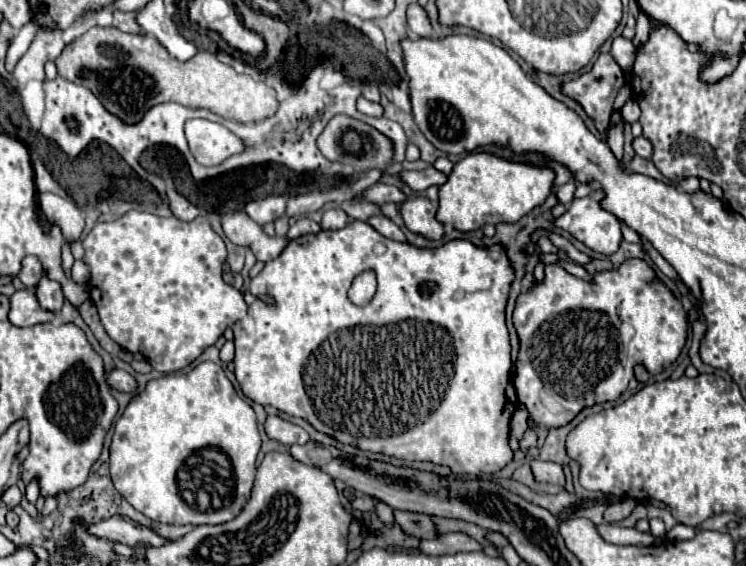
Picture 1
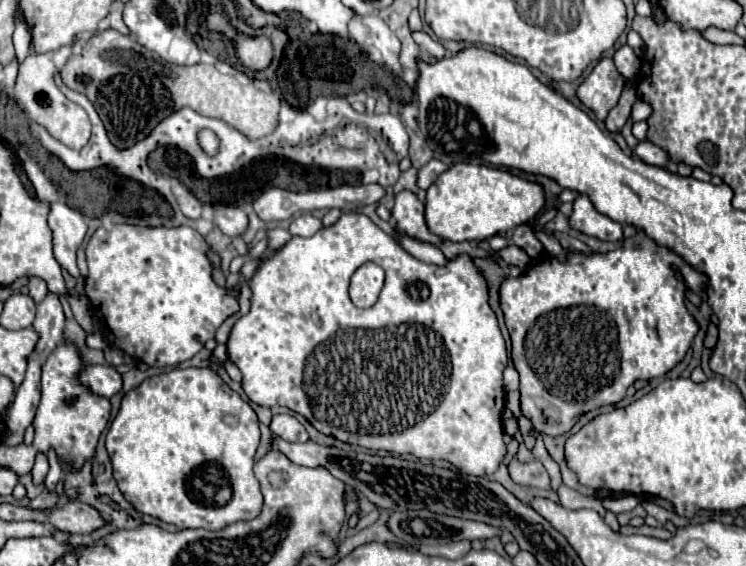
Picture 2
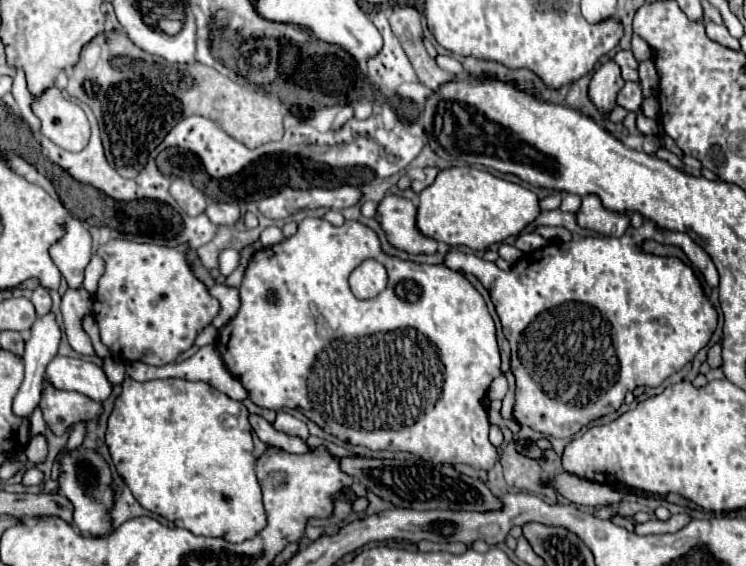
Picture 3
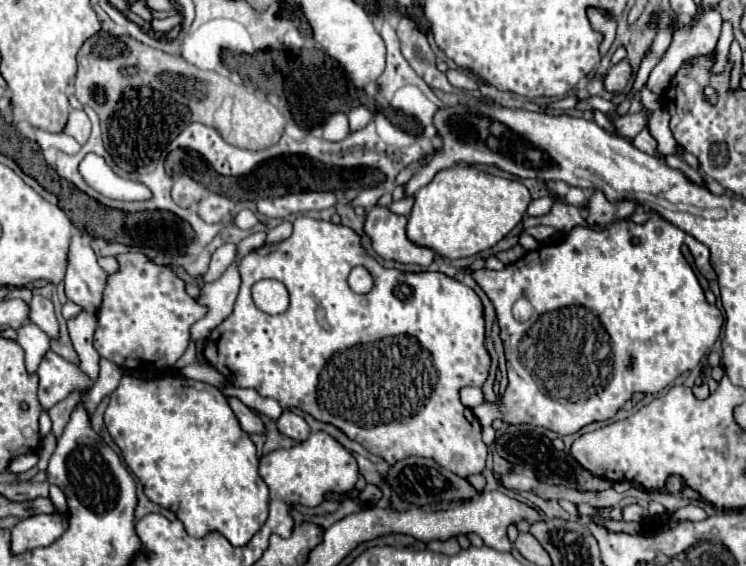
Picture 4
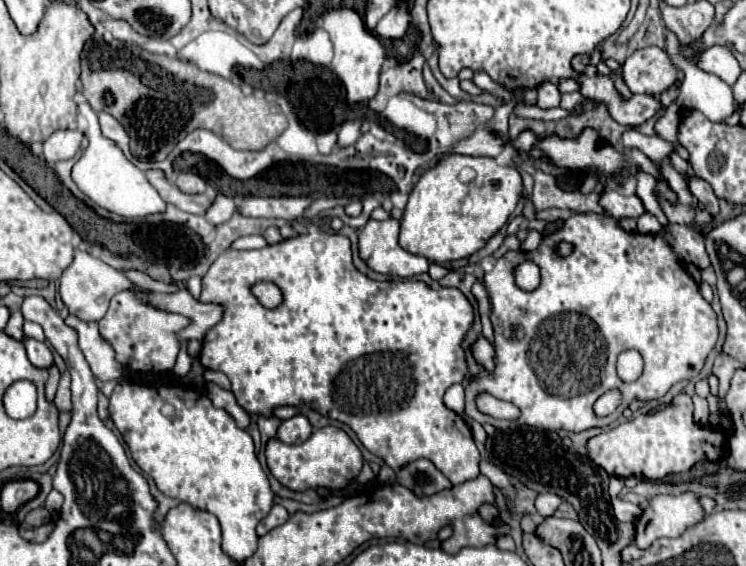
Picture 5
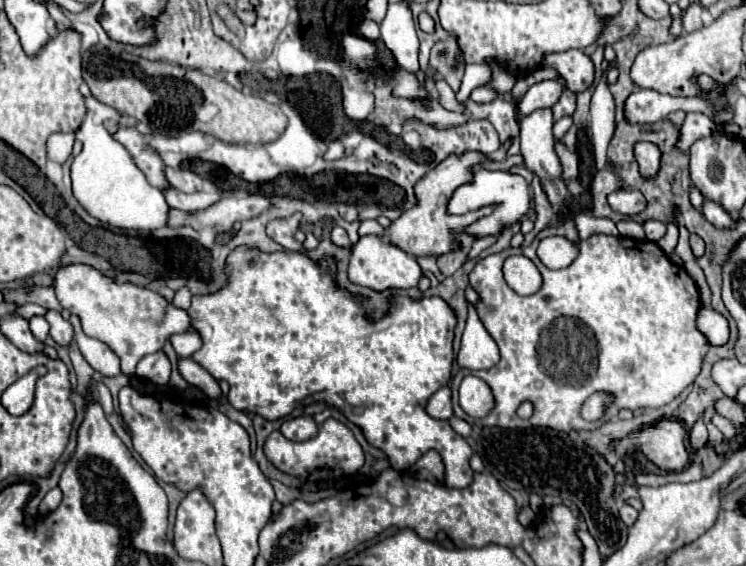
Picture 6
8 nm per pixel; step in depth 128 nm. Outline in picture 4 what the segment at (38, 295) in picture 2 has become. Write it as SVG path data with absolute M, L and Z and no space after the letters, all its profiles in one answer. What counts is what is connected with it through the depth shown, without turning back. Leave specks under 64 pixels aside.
M36 294L36 296L32 296L28 308L30 308L28 318L30 318L38 328L42 328L50 338L58 338L58 332L60 332L60 330L58 330L58 320L56 320L56 314L54 314L52 302L50 302L48 298Z

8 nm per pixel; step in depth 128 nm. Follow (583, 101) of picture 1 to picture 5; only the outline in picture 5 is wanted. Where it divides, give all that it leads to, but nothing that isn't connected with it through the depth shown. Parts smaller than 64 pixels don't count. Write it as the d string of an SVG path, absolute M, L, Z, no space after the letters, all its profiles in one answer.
M646 46L624 62L622 78L634 94L662 94L676 82L682 82L684 72L674 66L664 48Z

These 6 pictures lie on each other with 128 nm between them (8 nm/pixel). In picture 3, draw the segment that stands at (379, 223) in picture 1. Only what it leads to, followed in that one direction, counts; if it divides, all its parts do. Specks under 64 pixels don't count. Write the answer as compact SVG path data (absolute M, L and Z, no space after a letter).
M644 220L638 230L630 226L620 238L586 236L564 244L548 244L542 250L522 256L506 272L494 262L460 250L452 250L446 256L444 266L454 272L474 274L490 292L490 298L494 292L492 302L512 348L510 368L516 378L514 416L520 424L546 436L570 438L592 420L616 412L626 392L632 392L636 386L660 386L668 376L694 360L710 342L718 326L718 314L706 298L692 266L674 256L646 254L640 248L646 240L672 244L676 234L658 228L652 220Z

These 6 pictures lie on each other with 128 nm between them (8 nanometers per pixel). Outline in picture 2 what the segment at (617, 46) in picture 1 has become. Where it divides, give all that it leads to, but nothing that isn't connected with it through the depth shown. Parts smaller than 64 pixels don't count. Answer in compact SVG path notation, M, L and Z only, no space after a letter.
M626 44L626 46L622 46L620 50L616 50L616 54L614 54L614 64L616 64L616 68L618 68L618 72L624 76L624 78L634 78L634 76L638 76L638 72L640 72L640 58L632 52L632 48Z

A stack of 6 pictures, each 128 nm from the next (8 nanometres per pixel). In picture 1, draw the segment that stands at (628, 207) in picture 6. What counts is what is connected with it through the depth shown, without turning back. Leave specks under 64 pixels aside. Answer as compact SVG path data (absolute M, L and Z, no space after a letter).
M594 190L586 198L572 200L568 210L556 218L554 224L600 254L616 252L622 242L620 222L600 208L600 190Z

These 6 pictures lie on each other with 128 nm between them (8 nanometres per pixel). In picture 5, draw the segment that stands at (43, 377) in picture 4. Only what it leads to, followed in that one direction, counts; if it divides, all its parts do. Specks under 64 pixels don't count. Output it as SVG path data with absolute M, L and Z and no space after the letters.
M22 338L22 344L26 348L28 360L38 368L50 368L52 366L52 352L44 342L38 342L34 338Z

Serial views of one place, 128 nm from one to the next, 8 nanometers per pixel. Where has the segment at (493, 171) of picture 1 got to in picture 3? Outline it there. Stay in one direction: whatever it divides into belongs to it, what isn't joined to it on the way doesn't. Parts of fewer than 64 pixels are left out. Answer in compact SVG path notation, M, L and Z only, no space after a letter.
M454 166L440 170L436 180L420 192L416 228L420 234L450 246L466 246L486 250L510 236L520 234L540 214L538 196L520 186L506 182L490 172L470 166Z

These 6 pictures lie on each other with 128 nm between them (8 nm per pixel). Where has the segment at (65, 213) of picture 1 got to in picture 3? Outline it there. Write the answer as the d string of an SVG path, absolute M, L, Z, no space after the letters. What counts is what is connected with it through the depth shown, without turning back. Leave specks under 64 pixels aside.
M68 218L66 234L50 250L50 256L70 288L80 288L84 270L92 258L92 238L84 222Z

